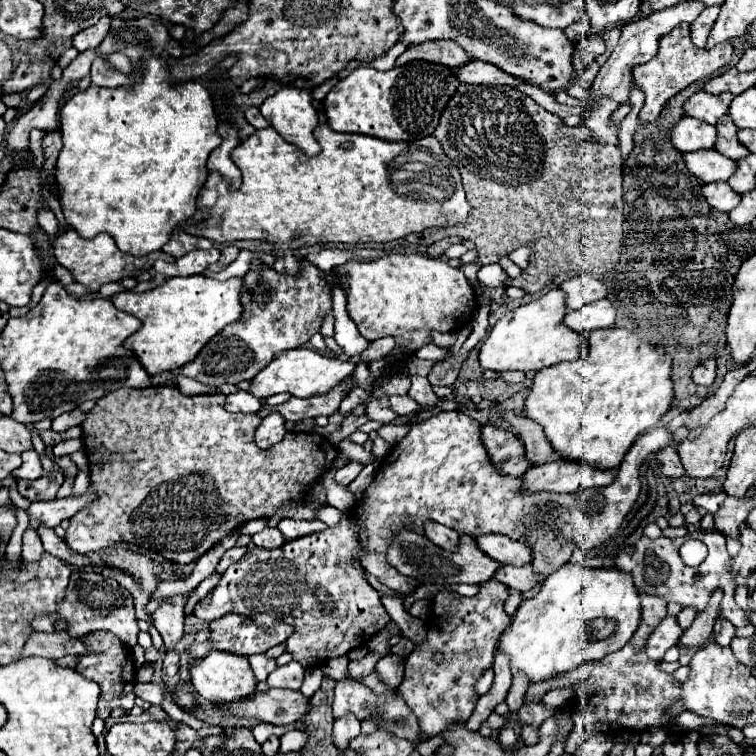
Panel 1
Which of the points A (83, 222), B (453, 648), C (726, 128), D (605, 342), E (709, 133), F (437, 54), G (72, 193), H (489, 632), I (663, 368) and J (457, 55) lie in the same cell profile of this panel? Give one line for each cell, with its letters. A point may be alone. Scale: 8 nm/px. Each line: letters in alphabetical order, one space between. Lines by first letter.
A G
B H
C
D I
E
F J

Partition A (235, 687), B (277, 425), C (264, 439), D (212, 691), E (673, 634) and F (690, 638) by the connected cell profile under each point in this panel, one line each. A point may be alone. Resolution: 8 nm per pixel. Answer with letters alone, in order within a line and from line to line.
A D
B C
E
F

